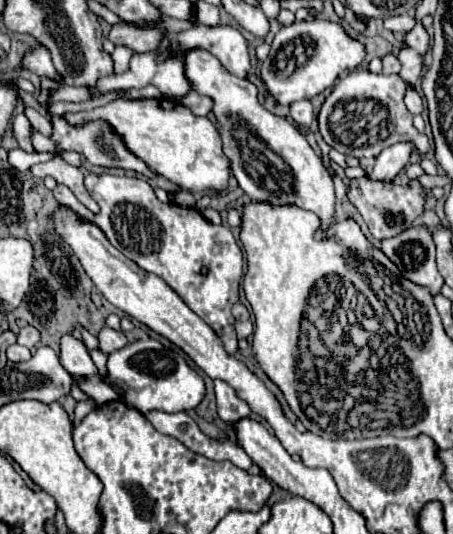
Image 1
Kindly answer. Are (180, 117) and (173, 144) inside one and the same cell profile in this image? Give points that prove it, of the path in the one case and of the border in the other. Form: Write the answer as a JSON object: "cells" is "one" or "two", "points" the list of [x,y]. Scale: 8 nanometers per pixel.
{"cells":"one","points":[[171,129]]}

